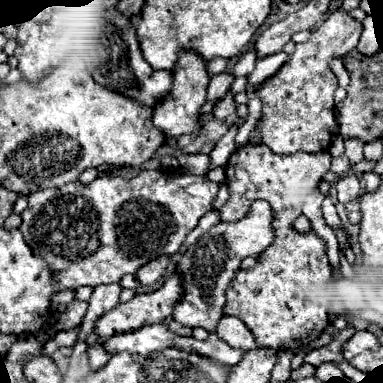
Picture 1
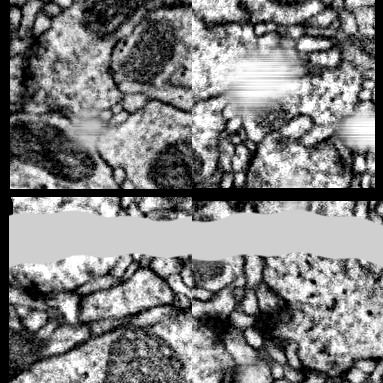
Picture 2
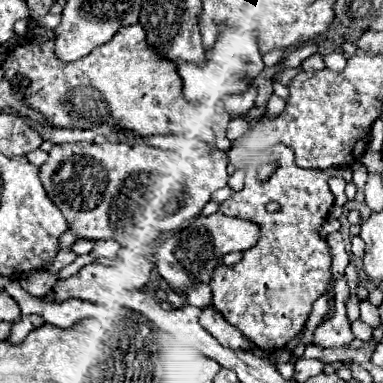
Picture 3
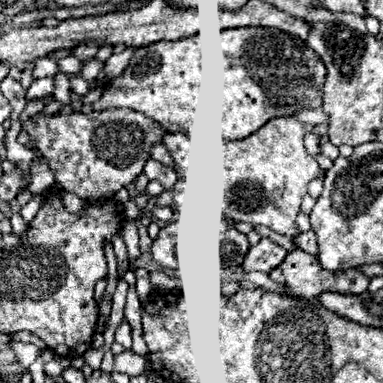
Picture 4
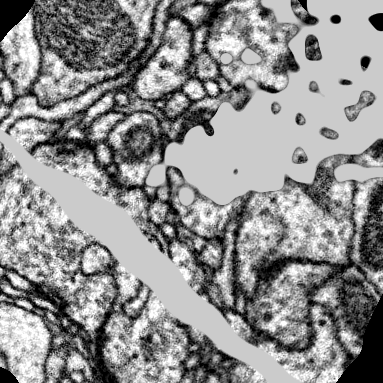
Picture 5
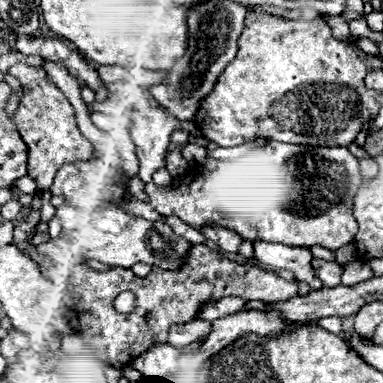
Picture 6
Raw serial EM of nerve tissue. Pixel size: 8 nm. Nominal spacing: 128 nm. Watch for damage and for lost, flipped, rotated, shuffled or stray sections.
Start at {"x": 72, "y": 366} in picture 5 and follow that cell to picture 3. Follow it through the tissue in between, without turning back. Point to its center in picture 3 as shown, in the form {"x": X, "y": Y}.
{"x": 376, "y": 196}

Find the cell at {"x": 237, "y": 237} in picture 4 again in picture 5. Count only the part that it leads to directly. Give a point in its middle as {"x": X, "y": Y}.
{"x": 135, "y": 138}

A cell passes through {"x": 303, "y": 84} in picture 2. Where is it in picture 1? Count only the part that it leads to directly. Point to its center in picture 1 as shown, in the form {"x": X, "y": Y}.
{"x": 300, "y": 115}

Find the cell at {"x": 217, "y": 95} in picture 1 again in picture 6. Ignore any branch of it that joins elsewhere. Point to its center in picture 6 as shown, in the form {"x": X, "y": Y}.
{"x": 112, "y": 74}

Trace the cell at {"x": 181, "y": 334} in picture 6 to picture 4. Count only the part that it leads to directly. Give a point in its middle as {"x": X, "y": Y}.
{"x": 129, "y": 362}

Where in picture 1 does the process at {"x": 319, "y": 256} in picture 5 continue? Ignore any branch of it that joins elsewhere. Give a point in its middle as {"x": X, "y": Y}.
{"x": 27, "y": 138}

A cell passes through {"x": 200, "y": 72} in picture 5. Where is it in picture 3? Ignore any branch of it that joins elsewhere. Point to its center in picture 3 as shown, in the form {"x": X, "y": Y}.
{"x": 65, "y": 257}

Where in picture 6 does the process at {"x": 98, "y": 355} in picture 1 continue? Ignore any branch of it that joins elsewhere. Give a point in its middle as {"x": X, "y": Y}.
{"x": 333, "y": 324}

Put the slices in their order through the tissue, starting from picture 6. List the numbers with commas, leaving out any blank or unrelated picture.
6, 1, 3, 5, 2, 4

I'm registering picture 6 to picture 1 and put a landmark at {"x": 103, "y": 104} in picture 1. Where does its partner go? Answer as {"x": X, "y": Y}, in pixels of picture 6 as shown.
{"x": 234, "y": 76}

